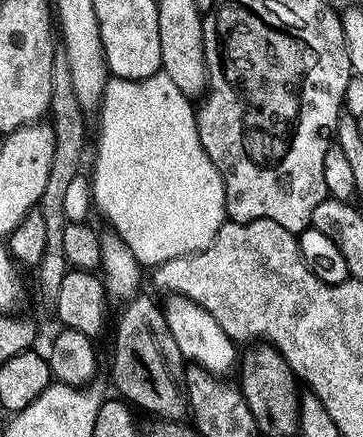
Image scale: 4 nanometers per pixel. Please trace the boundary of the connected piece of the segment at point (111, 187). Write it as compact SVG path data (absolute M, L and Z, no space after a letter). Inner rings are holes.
M156 74L147 79L116 79L110 77L106 82L103 91L101 108L97 112L98 119L98 152L94 155L94 176L89 176L90 194L93 206L110 222L109 230L121 239L122 244L128 248L133 255L151 259L151 264L157 265L175 259L178 255L196 255L214 240L216 233L227 222L226 217L226 186L222 180L222 175L212 165L212 161L204 153L204 145L200 145L198 136L198 120L195 108L190 107L191 100L180 89L176 89L176 84L172 82L172 77L164 74Z

